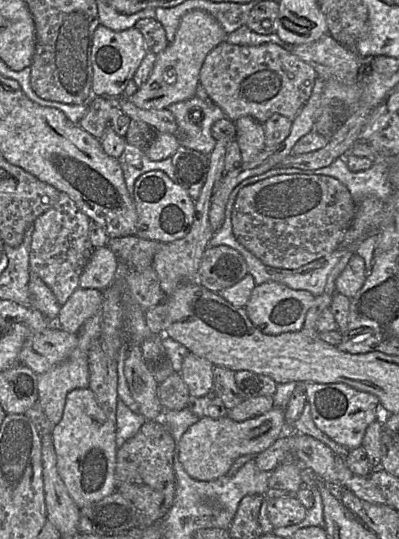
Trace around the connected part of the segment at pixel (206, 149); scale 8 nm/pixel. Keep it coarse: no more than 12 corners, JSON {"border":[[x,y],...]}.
{"border":[[211,99],[170,104],[182,146],[210,155],[213,124],[225,112]]}

